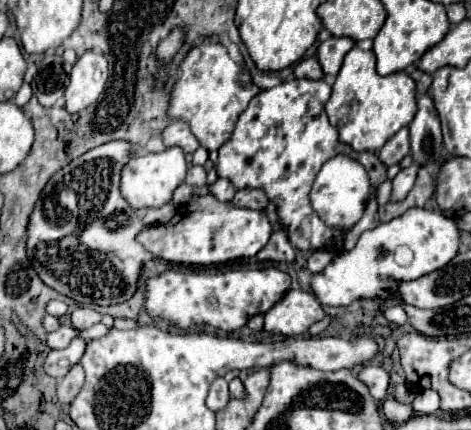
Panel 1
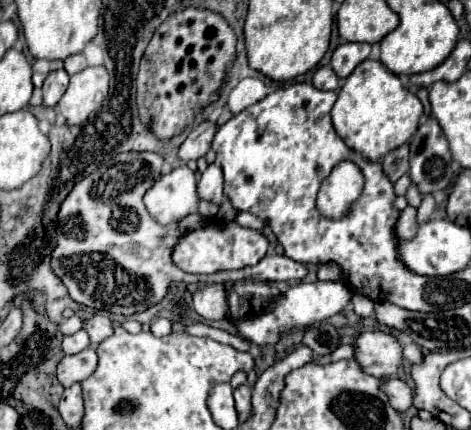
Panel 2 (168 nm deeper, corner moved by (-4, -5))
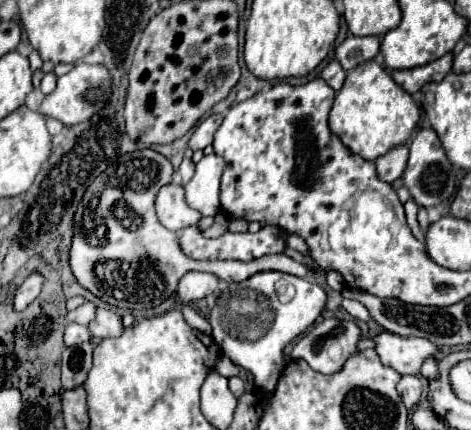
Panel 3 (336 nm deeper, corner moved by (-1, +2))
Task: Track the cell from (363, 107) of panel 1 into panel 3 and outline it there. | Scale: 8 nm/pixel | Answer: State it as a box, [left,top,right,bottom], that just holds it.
[329,60,420,160]

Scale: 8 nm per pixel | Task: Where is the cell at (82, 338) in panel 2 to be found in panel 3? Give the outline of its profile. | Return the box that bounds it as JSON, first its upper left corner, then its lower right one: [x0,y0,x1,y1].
[65,324,91,346]

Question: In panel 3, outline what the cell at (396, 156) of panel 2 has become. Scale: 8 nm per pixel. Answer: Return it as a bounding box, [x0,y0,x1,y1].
[375,146,409,182]

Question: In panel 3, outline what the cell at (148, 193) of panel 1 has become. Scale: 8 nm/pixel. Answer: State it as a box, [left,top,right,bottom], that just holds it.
[155,186,201,232]

